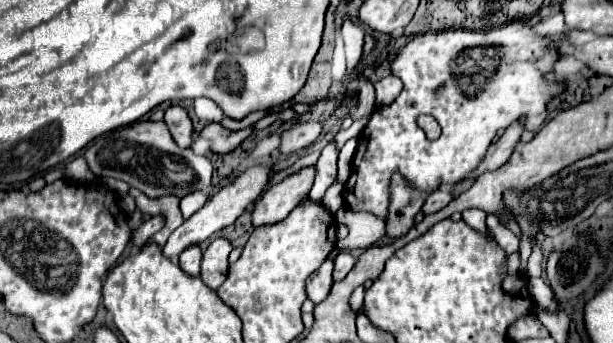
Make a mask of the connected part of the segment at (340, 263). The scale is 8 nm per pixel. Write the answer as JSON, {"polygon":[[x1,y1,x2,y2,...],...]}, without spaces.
{"polygon":[[341,251,337,257,335,257,335,271,333,271,333,279,335,281,339,281,339,279,343,279,349,271,351,271,351,267,355,265,355,257,349,253,349,251]]}

